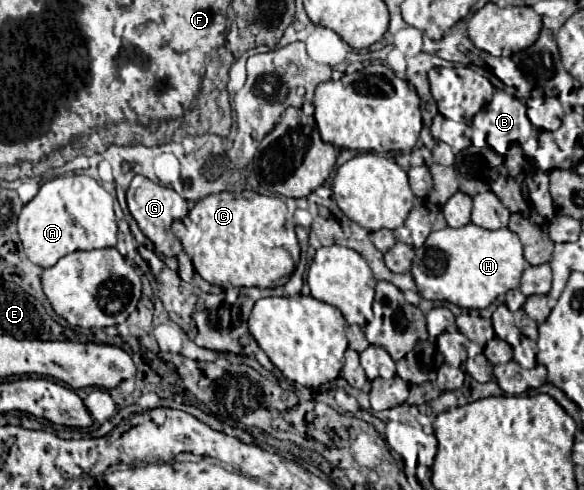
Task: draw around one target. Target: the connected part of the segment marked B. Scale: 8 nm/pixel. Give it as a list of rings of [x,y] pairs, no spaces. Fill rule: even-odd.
[[[495,91],[491,103],[488,103],[475,115],[470,124],[470,131],[467,131],[471,145],[482,148],[482,135],[486,135],[486,142],[489,147],[493,147],[500,155],[505,155],[510,145],[513,143],[523,143],[533,132],[533,125],[527,117],[527,106],[523,101],[507,95],[505,91]]]

